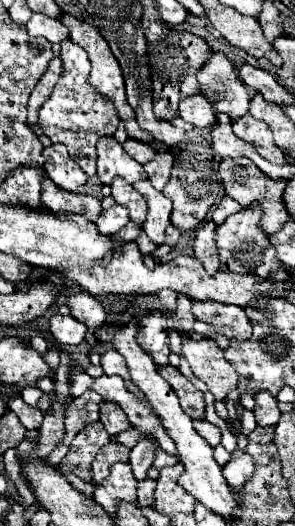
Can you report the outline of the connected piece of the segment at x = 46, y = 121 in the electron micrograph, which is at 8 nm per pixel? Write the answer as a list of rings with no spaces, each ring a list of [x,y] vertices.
[[[61,41],[61,61],[63,71],[61,77],[49,95],[49,99],[39,109],[37,125],[43,129],[43,133],[51,139],[51,143],[63,143],[69,149],[69,155],[79,163],[79,167],[87,175],[95,175],[95,143],[99,137],[113,135],[119,119],[115,113],[115,107],[105,97],[97,97],[95,89],[87,85],[87,73],[91,71],[91,65],[87,61],[87,53],[79,49],[73,41]]]

